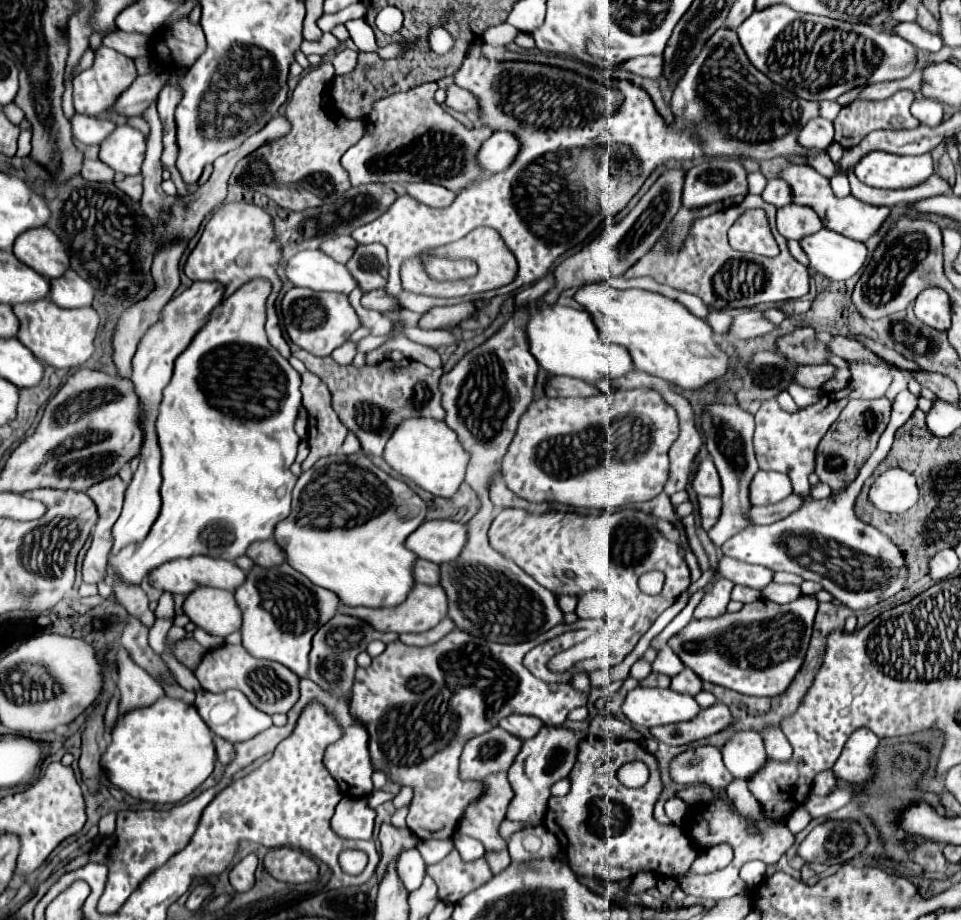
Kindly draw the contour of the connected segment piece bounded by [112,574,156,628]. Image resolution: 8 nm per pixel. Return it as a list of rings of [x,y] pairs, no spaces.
[[[114,574],[114,580],[112,580],[112,588],[116,592],[116,598],[126,606],[126,610],[136,616],[146,628],[152,628],[154,626],[154,612],[148,608],[150,600],[146,596],[146,592],[136,586],[136,584],[126,584],[118,574]]]

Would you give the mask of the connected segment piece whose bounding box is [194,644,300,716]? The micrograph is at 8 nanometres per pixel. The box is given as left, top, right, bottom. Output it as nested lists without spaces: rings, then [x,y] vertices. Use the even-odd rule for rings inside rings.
[[[224,644],[220,648],[210,650],[202,658],[202,662],[194,674],[204,690],[216,694],[216,692],[224,692],[228,688],[236,688],[250,700],[250,704],[254,708],[258,708],[270,716],[276,712],[288,712],[298,700],[298,684],[300,684],[298,674],[294,674],[292,670],[288,670],[286,666],[282,666],[278,662],[258,660],[258,658],[250,656],[244,646]]]

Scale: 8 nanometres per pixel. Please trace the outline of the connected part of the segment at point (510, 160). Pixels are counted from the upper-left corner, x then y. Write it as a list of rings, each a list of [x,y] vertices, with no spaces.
[[[494,132],[480,148],[478,162],[486,174],[504,172],[514,164],[520,152],[520,140],[512,132]]]

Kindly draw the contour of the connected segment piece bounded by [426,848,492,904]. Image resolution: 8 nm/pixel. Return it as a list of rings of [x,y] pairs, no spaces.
[[[455,848],[442,862],[426,866],[426,874],[436,882],[438,898],[452,904],[492,878],[492,870],[484,858],[464,862]]]

